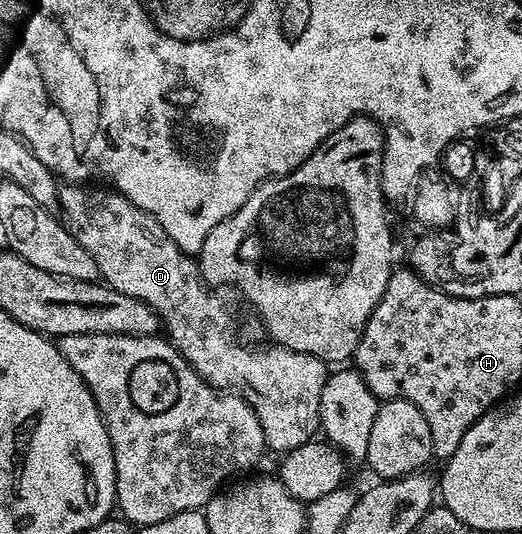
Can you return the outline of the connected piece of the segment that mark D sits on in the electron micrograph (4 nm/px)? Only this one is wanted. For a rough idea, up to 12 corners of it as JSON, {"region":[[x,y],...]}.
{"region":[[63,184],[105,284],[151,305],[278,455],[315,440],[327,362],[249,349],[197,260],[117,191]]}

